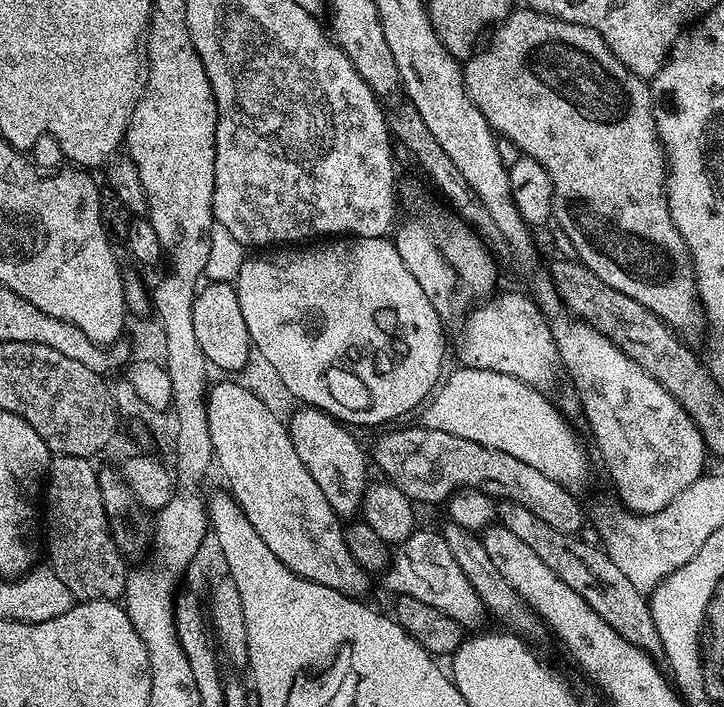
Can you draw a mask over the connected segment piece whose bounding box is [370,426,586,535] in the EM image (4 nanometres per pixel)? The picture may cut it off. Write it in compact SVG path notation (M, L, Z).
M413 426L400 428L397 432L384 432L373 442L370 460L375 471L377 468L387 483L398 486L398 490L413 502L420 503L421 500L424 504L443 505L459 489L478 489L493 500L512 501L524 506L560 533L575 535L581 531L584 520L586 522L586 514L584 516L571 489L564 488L552 478L547 478L546 474L539 473L534 466L502 450L490 450L479 446L478 442L443 433L442 430Z

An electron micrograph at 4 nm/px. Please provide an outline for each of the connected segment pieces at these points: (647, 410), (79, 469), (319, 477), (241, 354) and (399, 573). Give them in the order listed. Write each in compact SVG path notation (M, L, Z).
M646 374L644 380L648 380L648 384L644 384L648 392L616 392L616 396L624 400L624 408L620 408L620 412L616 412L616 408L612 408L612 412L608 412L608 408L592 408L592 412L600 412L600 416L586 422L600 448L602 460L619 496L617 499L627 511L639 516L649 516L668 506L682 490L688 489L703 475L704 462L708 459L701 432L685 408L656 379Z
M53 455L48 465L48 474L46 477L46 491L42 496L42 528L48 531L48 560L47 563L54 570L54 574L58 574L58 578L62 578L62 583L66 586L66 590L70 590L73 599L77 601L94 601L94 600L113 600L123 597L124 587L126 586L128 572L124 564L126 564L125 557L120 555L116 548L114 538L108 529L108 519L106 518L106 510L102 506L102 494L98 486L98 468L97 465L92 465L93 461L86 456L58 456Z
M300 406L297 409L292 417L287 417L286 423L290 438L294 442L294 450L298 450L298 458L302 458L302 466L306 466L306 470L310 470L310 478L314 478L314 482L318 482L322 494L326 494L326 502L330 502L330 506L337 516L347 518L347 516L357 515L360 512L360 503L364 500L364 489L370 480L368 477L370 464L366 459L365 449L364 452L360 449L359 442L348 433L351 431L345 425L334 419L333 416L327 416L321 408Z
M208 282L197 291L194 298L194 334L198 338L198 346L202 346L202 354L213 369L221 368L224 374L236 374L232 372L240 372L247 366L248 355L253 355L254 349L232 284Z
M417 530L401 544L395 545L382 579L392 594L404 593L410 598L426 602L429 606L436 606L450 618L456 619L460 625L476 624L486 616L484 603L481 602L474 586L470 586L470 578L466 578L466 574L462 574L458 567L458 562L454 562L454 554L450 554L450 546L446 546L439 531Z

